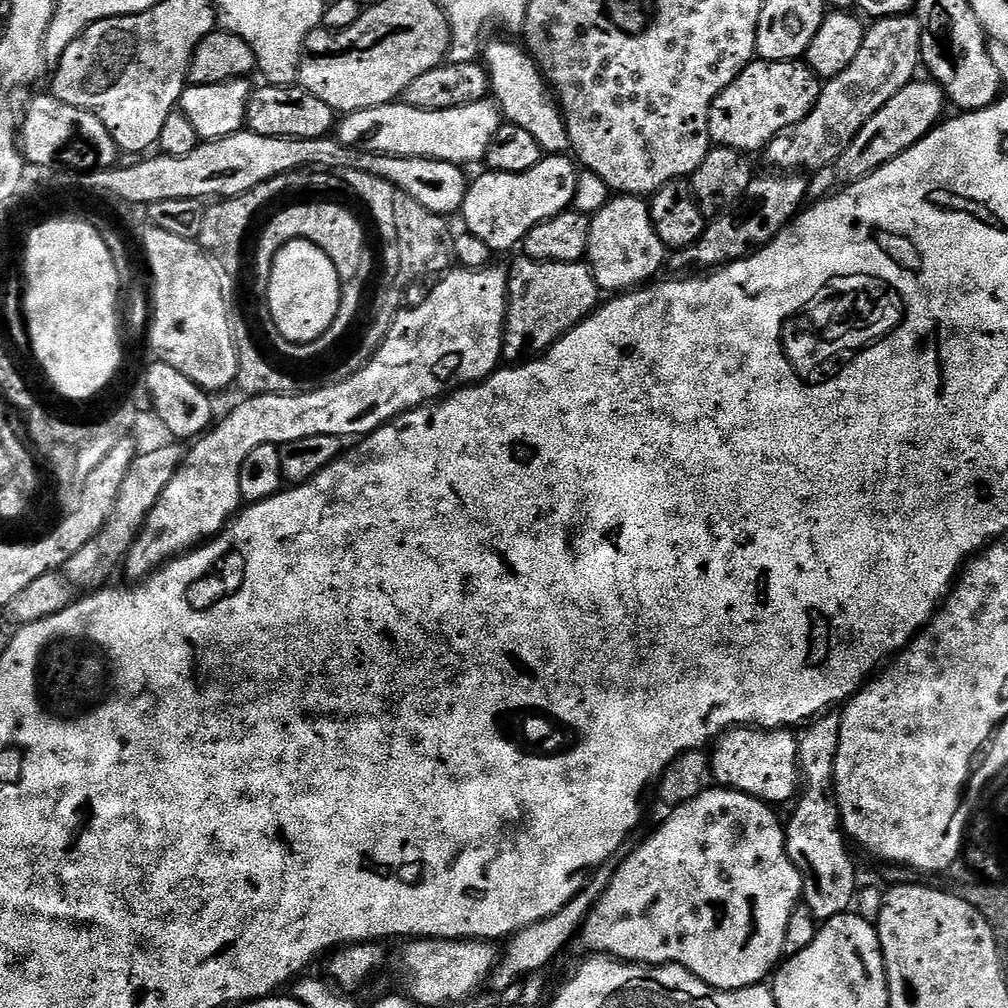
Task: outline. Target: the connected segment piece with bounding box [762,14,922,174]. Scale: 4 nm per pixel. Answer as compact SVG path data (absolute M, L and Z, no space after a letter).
M915 15L882 17L869 23L862 38L862 50L858 50L854 62L850 62L850 66L846 66L842 74L838 74L821 87L818 102L812 107L810 114L802 118L802 122L782 130L782 134L778 134L769 142L762 153L763 159L768 159L776 167L773 169L803 170L808 174L830 166L830 162L834 162L838 154L842 154L842 150L850 146L854 134L858 134L858 130L862 130L862 126L866 126L866 122L870 122L870 118L874 118L874 114L878 114L878 110L882 110L882 106L886 106L886 102L890 102L890 98L894 98L894 94L898 94L900 88L905 88L917 79L916 67L919 69L922 64L921 50L922 26Z

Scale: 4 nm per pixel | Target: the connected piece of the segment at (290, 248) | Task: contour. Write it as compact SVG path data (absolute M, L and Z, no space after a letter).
M295 240L282 246L280 253L272 259L266 311L271 314L276 329L286 338L290 338L290 342L295 344L314 342L322 334L326 334L326 330L334 322L340 309L341 291L342 281L338 278L338 270L334 270L334 262L330 262L330 258L326 258L326 254L322 254L322 250L318 250L318 246L305 240Z

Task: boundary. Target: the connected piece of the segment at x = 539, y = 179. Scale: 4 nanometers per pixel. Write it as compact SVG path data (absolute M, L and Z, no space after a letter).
M545 155L538 166L525 172L484 170L477 180L473 179L469 183L462 209L463 227L482 238L482 242L486 242L493 253L500 254L510 251L515 244L517 247L524 235L534 230L534 226L554 218L559 212L569 211L576 199L578 168L565 156Z

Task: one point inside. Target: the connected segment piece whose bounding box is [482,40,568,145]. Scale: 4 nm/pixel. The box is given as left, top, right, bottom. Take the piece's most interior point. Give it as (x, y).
(520, 91)

